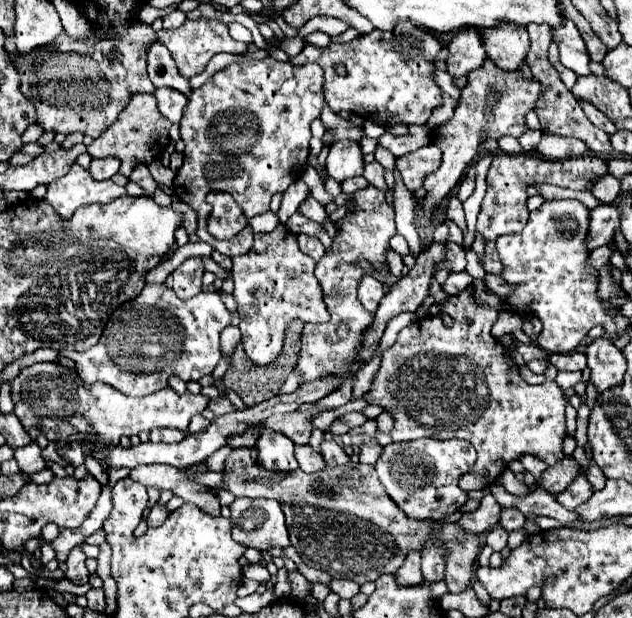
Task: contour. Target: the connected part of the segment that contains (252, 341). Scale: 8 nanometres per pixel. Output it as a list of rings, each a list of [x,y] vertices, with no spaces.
[[[277,226],[269,234],[255,234],[255,244],[247,254],[233,258],[233,298],[241,316],[241,342],[255,364],[269,364],[281,352],[285,326],[293,318],[301,322],[327,322],[329,310],[323,302],[319,280],[313,274],[315,260],[297,248],[295,234],[287,226]]]

